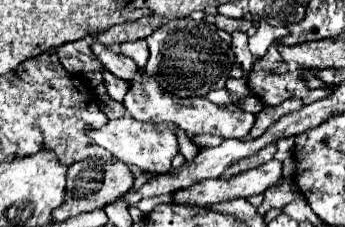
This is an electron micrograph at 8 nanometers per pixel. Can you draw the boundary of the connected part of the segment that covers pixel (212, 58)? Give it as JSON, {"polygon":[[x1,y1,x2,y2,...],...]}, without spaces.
{"polygon":[[184,17,184,19,172,19,170,23,162,25,152,35,148,35,146,41,148,41,150,57,148,57,144,71,150,77,154,77,164,91,168,91,176,97,204,97,212,89,224,89,224,85,230,77,230,69,234,65,232,37,226,31,220,31,206,21,194,21,190,17]]}

